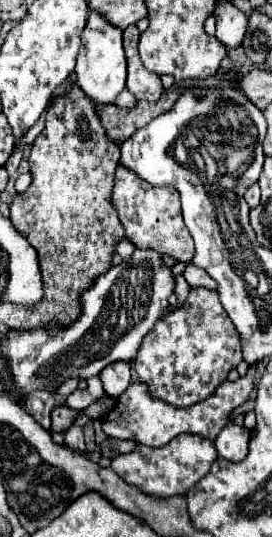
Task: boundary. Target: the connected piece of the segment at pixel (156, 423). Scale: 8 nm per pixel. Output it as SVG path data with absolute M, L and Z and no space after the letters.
M256 367L248 369L248 375L240 377L238 381L224 381L210 397L186 409L174 409L174 405L166 405L164 401L154 399L144 383L132 383L126 393L116 399L116 407L104 415L102 429L108 437L132 439L146 447L164 447L180 433L194 433L212 441L230 419L230 413L248 399L254 383L254 371Z

